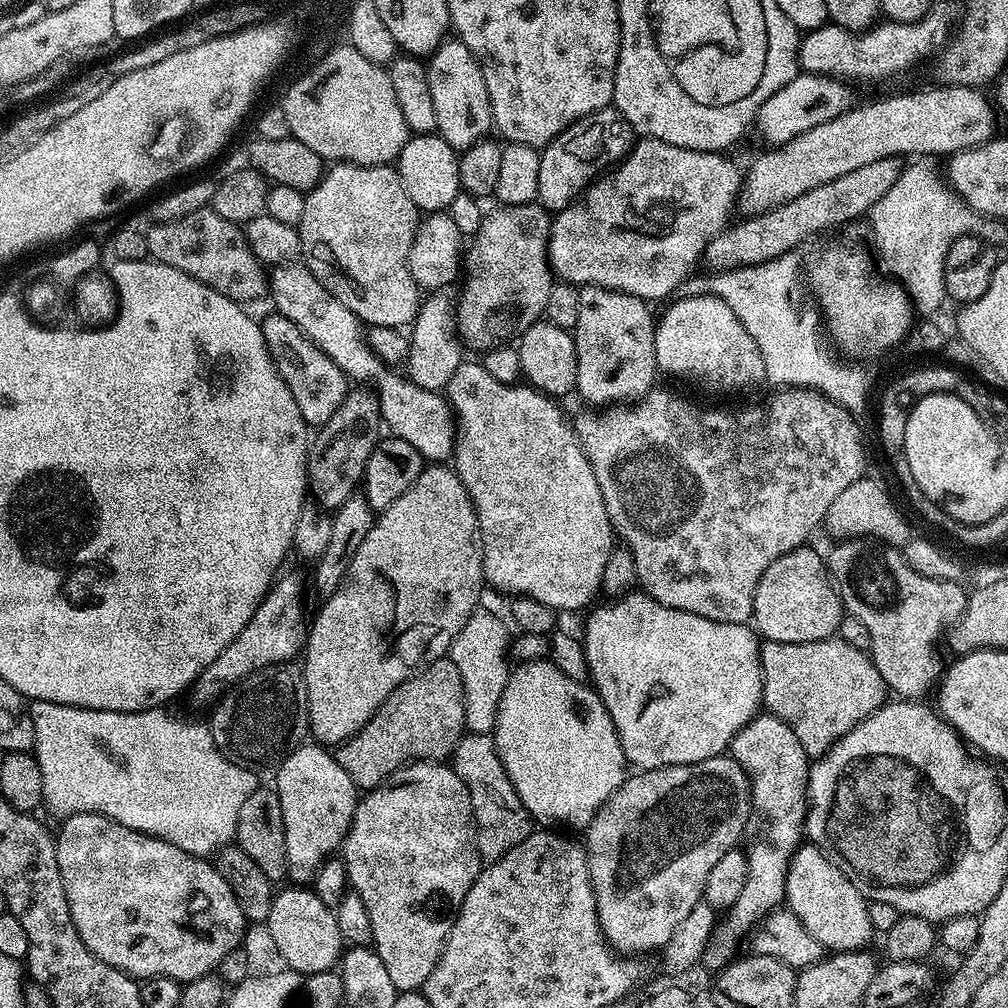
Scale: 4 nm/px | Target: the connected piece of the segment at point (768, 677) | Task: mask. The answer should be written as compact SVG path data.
M839 638L801 644L761 643L760 677L764 683L763 707L794 730L794 738L802 742L809 758L825 755L841 736L886 700L886 685L871 655Z

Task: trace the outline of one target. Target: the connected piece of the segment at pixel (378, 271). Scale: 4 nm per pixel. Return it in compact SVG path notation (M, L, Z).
M336 162L325 171L324 177L320 179L320 184L314 186L312 191L304 197L306 210L302 210L302 222L298 226L300 234L300 250L302 253L303 263L316 275L316 280L342 302L342 306L349 308L357 318L365 325L371 326L390 326L391 328L404 328L415 321L417 314L420 312L422 303L422 290L414 282L410 274L408 259L410 258L410 246L414 242L416 226L422 219L420 209L410 202L410 194L406 194L406 186L402 186L402 178L396 172L395 167L386 164L346 164Z

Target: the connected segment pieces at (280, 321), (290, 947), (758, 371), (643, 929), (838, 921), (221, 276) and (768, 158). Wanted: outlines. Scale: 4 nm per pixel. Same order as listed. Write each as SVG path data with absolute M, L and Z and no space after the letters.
M279 314L271 315L262 320L262 327L268 351L274 357L276 371L286 382L290 394L294 394L305 424L322 425L330 419L334 410L338 410L338 406L348 395L350 381L344 371L290 318Z
M288 887L292 888L285 892L277 891L273 895L266 921L285 965L299 974L333 971L342 956L342 941L335 911L328 908L311 887Z
M685 295L684 300L677 304L672 304L664 312L664 317L659 317L656 324L656 341L654 350L656 351L656 367L661 373L669 372L672 376L681 376L684 380L697 380L700 384L709 384L712 388L721 388L728 392L731 388L744 388L747 384L752 384L755 380L763 381L764 359L754 346L754 338L746 334L746 326L738 322L734 310L726 306L717 296L689 296Z
M721 754L714 758L706 758L697 764L671 764L665 768L649 768L629 775L620 788L602 807L596 812L596 817L586 826L588 832L588 877L592 883L592 893L596 899L596 913L600 923L600 931L604 933L604 939L617 953L623 952L652 952L663 949L670 941L678 924L694 909L694 906L702 900L706 877L710 870L718 863L718 858L726 854L731 848L737 847L744 836L744 828L748 825L748 814L752 810L752 789L748 787L748 775L738 766L731 755Z
M811 842L801 843L792 856L786 874L784 900L787 911L793 912L798 922L802 922L802 926L806 926L806 930L810 930L810 934L814 934L814 938L818 938L818 942L822 942L829 953L867 949L867 944L874 937L868 913L869 901L864 899L854 882L850 882L850 878L838 870L827 852Z
M212 207L199 208L194 214L186 214L186 218L178 218L174 222L153 223L151 227L152 229L147 229L146 232L148 254L156 263L174 266L178 270L182 270L182 274L210 286L210 290L218 290L218 294L237 302L260 300L263 296L265 299L269 295L269 273L266 271L265 265L261 264L258 257L250 250L245 229L239 224L222 218L222 214L215 212Z
M972 86L935 87L929 92L908 92L905 96L888 96L885 100L872 100L869 104L857 103L844 115L830 118L830 122L822 122L790 142L768 150L772 152L758 157L743 177L738 195L739 211L741 208L745 217L761 216L779 204L798 198L798 194L806 194L806 190L814 190L814 186L834 182L834 178L842 178L842 174L850 174L850 170L858 170L858 166L870 166L870 162L878 162L878 158L904 158L906 155L912 156L908 158L928 158L931 152L947 157L966 148L977 148L979 144L993 139L998 112L993 101L991 104L980 93L983 91Z

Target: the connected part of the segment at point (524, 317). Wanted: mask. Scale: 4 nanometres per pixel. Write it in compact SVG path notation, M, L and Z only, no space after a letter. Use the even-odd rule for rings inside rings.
M539 202L531 204L509 204L507 206L496 206L493 212L489 211L484 217L482 226L477 230L475 236L471 237L470 243L466 248L466 255L462 260L462 284L464 280L464 289L460 292L460 304L455 305L454 319L456 321L456 331L459 339L465 345L468 344L472 348L480 348L479 350L487 350L497 348L499 344L506 344L515 341L525 332L525 330L537 320L544 316L544 307L546 306L546 298L550 298L550 290L554 283L554 269L550 263L549 241L552 234L553 217L547 208Z

